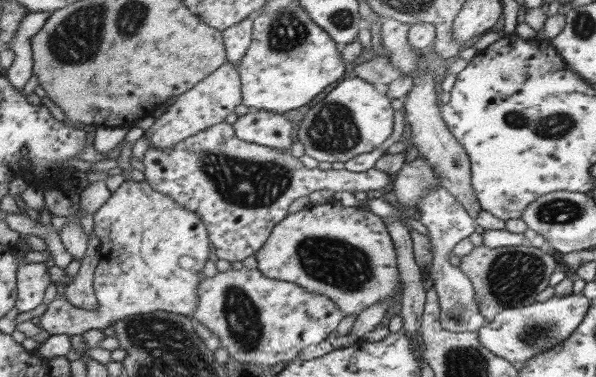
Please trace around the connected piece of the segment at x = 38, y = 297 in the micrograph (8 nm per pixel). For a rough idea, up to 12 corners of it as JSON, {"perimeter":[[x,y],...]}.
{"perimeter":[[18,257],[17,310],[31,311],[51,285],[49,265]]}

